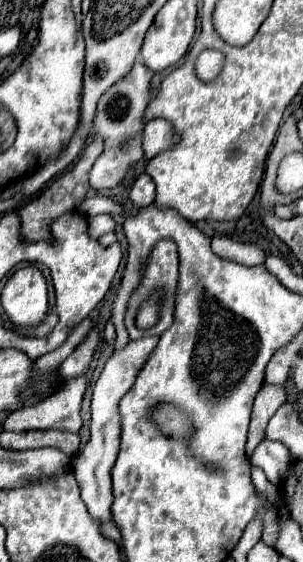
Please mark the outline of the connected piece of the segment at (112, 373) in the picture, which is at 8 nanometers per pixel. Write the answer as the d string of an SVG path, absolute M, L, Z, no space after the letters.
M145 337L141 341L129 341L123 349L115 351L111 359L107 361L105 369L101 371L95 389L93 389L93 399L91 399L91 439L89 443L75 455L73 459L73 471L75 479L81 489L81 499L85 501L89 513L101 521L101 531L105 537L113 539L115 543L121 543L121 535L111 519L111 469L115 465L117 453L119 453L119 441L121 441L121 415L119 415L119 401L121 397L133 387L141 367L147 363L149 355L153 353L157 345L157 337Z

